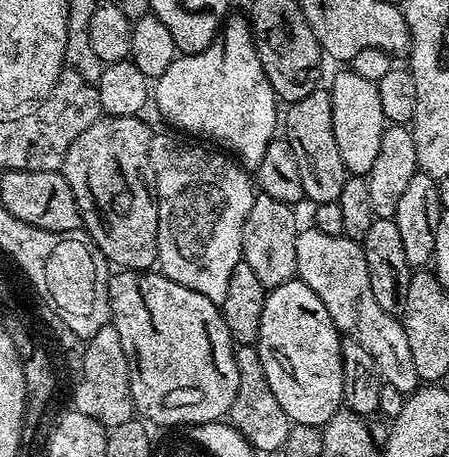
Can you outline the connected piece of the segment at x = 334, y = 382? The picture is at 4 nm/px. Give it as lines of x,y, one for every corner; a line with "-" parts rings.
287,281
265,296
258,348
262,368
266,370
266,380
270,383
270,391
274,391
278,403
282,403
282,411
286,411
289,421
297,425
323,427
344,405
341,340
342,334
336,329
325,304
303,281

